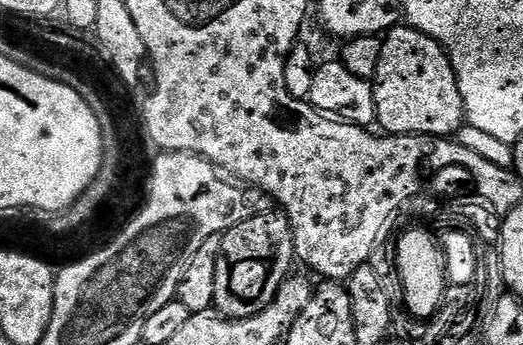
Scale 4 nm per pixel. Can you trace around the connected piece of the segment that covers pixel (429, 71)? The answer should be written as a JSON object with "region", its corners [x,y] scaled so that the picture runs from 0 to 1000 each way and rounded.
{"region":[[[763,72],[736,93],[727,142],[727,188],[713,232],[719,281],[719,357],[732,383],[750,391],[849,391],[874,394],[891,357],[887,293],[880,281],[880,246],[864,200],[853,148],[826,107],[803,96],[793,78]]]}

